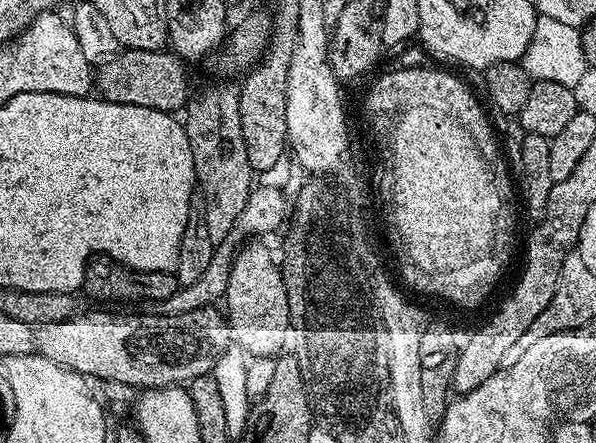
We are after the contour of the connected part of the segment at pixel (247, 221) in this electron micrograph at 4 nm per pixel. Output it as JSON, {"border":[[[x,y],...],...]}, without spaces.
{"border":[[[254,186],[247,199],[244,209],[241,210],[233,229],[229,231],[224,241],[215,246],[215,254],[205,267],[205,275],[197,279],[197,283],[182,286],[173,295],[169,295],[164,301],[158,302],[157,309],[161,313],[184,313],[194,309],[211,307],[216,304],[215,300],[222,298],[229,287],[229,275],[235,265],[235,254],[238,253],[242,241],[248,240],[249,235],[265,235],[275,229],[275,221],[279,220],[285,213],[284,190],[280,187]]]}

